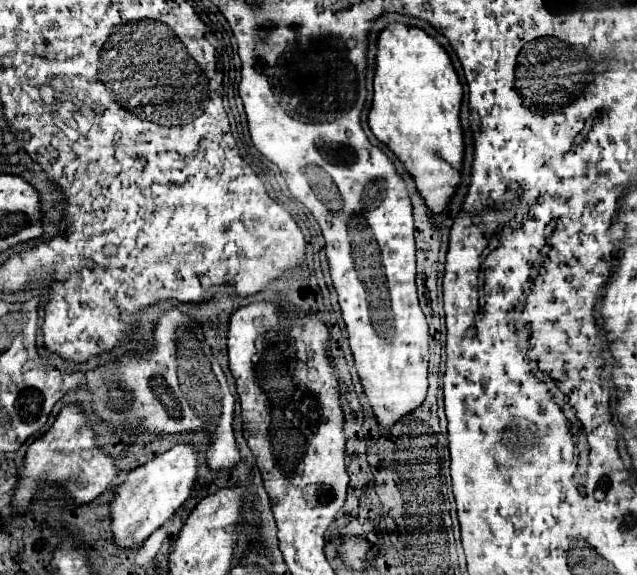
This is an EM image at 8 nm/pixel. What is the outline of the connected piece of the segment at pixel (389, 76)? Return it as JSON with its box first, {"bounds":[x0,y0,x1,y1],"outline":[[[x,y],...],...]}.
{"bounds":[368,25,464,223],"outline":[[[388,25],[378,37],[374,101],[368,113],[370,131],[402,161],[422,195],[430,221],[436,223],[460,185],[464,131],[460,123],[462,85],[448,53],[422,29]]]}

